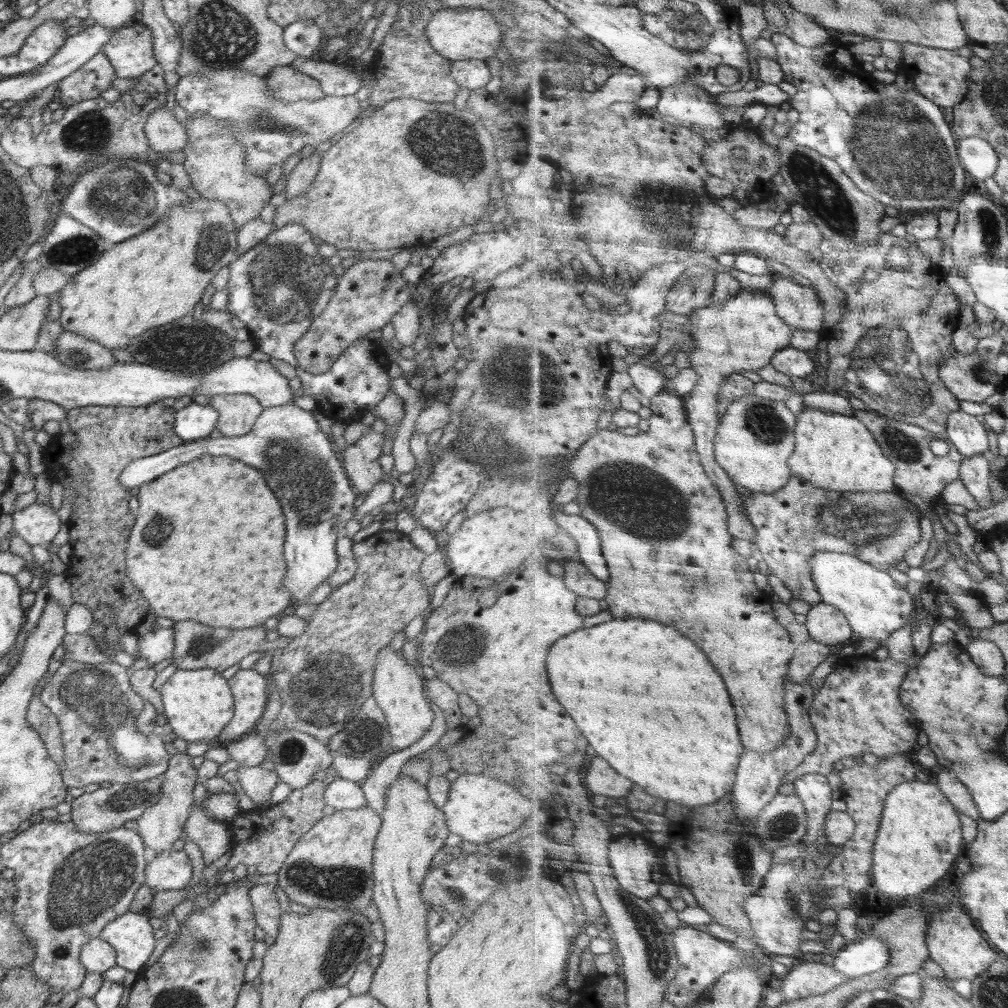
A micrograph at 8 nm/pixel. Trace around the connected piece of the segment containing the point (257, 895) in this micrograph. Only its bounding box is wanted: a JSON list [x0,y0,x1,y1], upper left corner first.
[249,884,282,938]

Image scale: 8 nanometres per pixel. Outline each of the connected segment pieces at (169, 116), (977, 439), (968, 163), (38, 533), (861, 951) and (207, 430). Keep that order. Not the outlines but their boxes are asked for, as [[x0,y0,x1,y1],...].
[[144,106,187,154],[946,409,990,457],[960,136,1000,181],[12,502,62,547],[834,936,893,978],[174,401,219,442]]

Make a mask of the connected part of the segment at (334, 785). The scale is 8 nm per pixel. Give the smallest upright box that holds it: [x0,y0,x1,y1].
[324,778,367,811]

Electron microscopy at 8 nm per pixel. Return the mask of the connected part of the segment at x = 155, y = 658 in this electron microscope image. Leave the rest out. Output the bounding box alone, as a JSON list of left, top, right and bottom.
[135,626,174,668]

